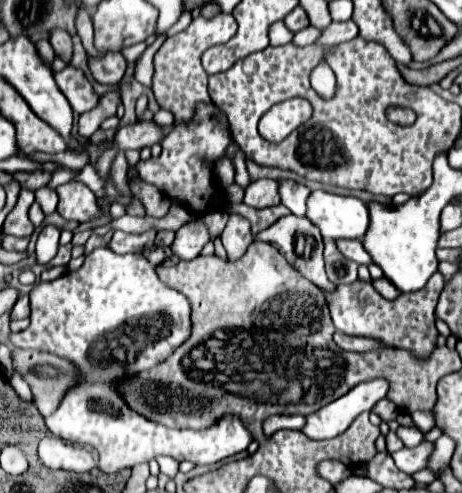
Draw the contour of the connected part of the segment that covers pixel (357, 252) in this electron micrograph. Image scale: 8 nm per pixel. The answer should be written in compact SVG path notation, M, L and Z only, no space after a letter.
M335 240L337 248L357 264L371 264L371 256L365 252L361 240Z

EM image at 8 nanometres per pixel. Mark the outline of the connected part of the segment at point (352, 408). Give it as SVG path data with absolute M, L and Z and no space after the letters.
M387 380L363 382L335 402L319 408L313 414L307 414L301 432L311 440L335 438L343 434L361 412L369 412L381 398L385 398L387 390Z

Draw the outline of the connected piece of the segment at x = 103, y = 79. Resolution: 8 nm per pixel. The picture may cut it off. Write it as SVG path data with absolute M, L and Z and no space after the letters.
M105 54L97 58L87 56L87 64L89 64L89 72L93 80L99 84L107 84L107 86L117 84L123 78L125 66L127 66L123 54Z

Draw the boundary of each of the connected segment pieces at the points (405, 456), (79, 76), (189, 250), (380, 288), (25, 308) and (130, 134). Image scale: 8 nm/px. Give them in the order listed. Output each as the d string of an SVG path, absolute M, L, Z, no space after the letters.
M419 444L415 448L401 448L399 452L393 452L391 458L395 460L397 468L405 474L415 474L421 468L425 468L425 462L433 450L433 444Z
M67 66L59 74L55 74L55 82L77 114L83 114L97 106L99 96L93 92L91 82L75 66Z
M193 218L189 220L183 228L177 230L175 234L175 242L171 246L173 254L179 256L181 260L193 260L199 256L201 248L211 240L209 236L209 230L207 226L199 220L199 218Z
M377 278L377 280L373 280L373 286L375 286L375 290L377 290L383 298L387 298L387 300L395 300L395 298L399 296L399 288L395 288L387 278Z
M25 294L25 296L21 296L21 298L17 300L17 304L13 306L13 309L11 310L11 320L28 318L29 315L29 296Z
M143 120L143 122L135 122L119 128L113 142L117 144L119 150L127 152L127 150L143 148L147 144L153 146L159 140L163 140L163 126L157 124L155 120Z

